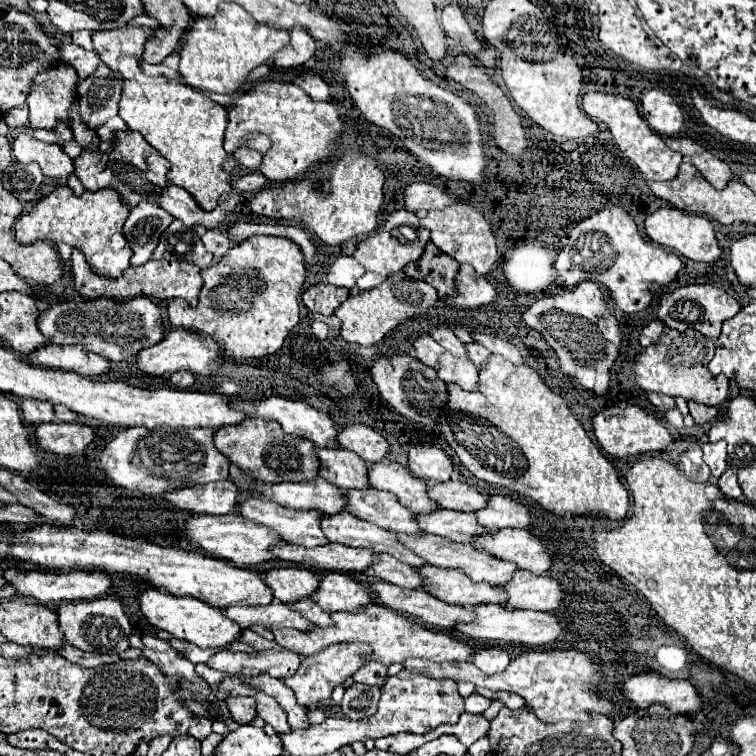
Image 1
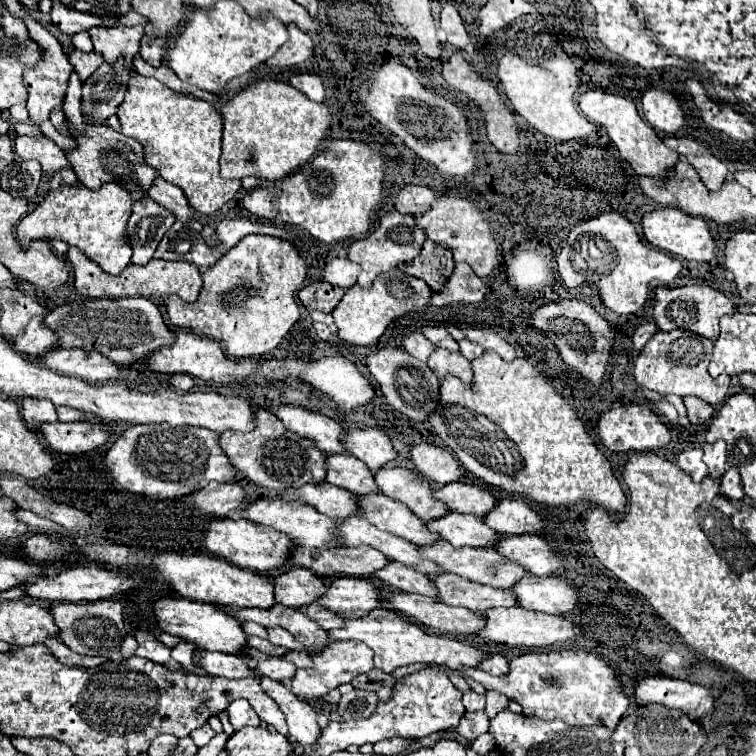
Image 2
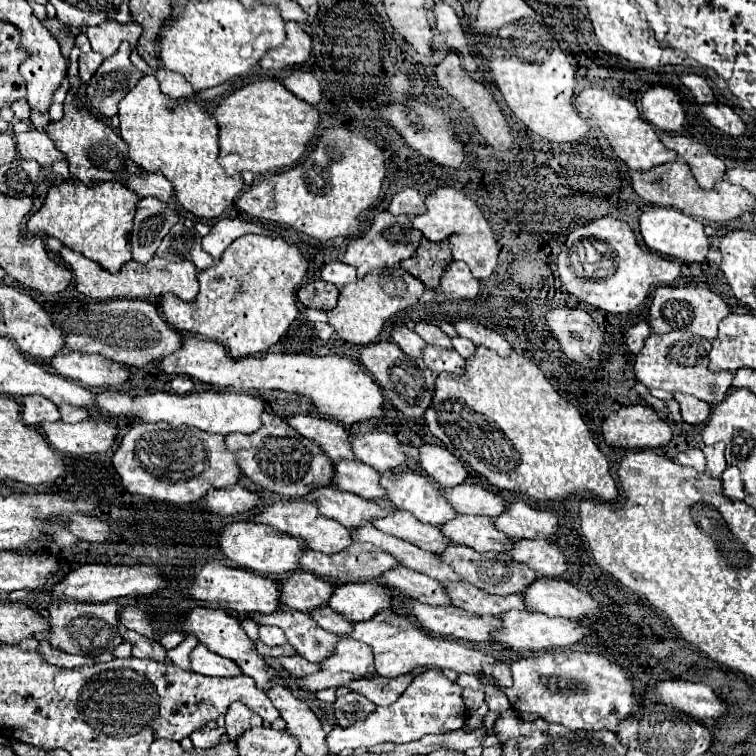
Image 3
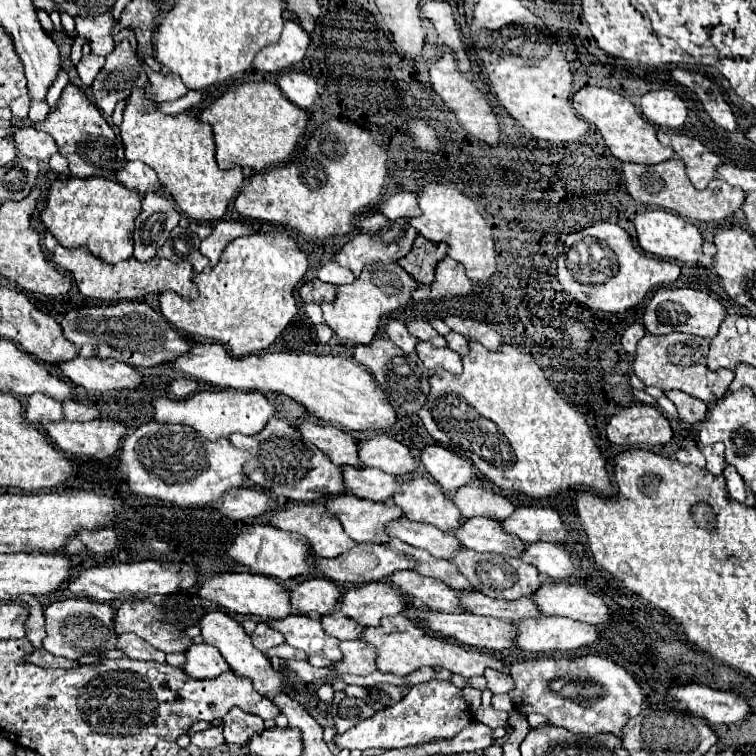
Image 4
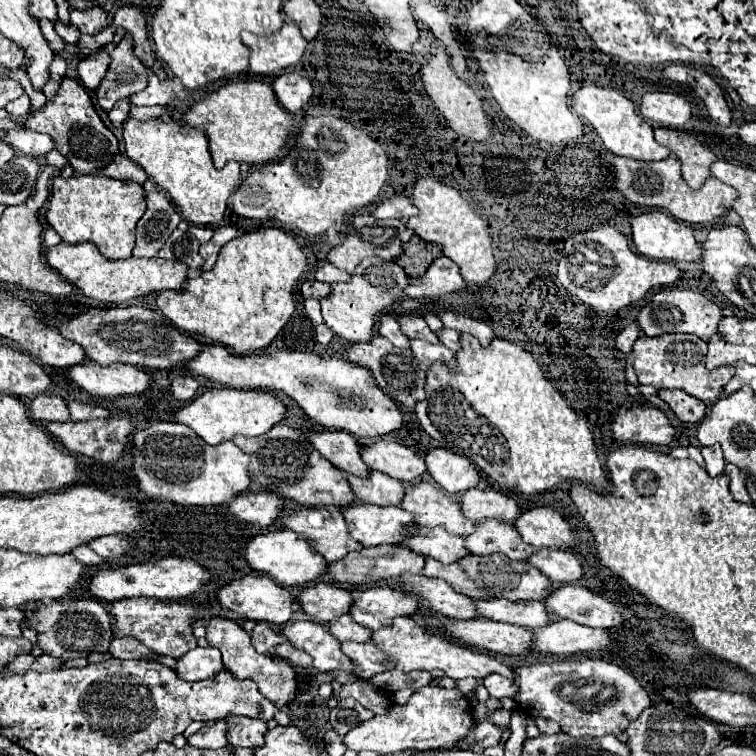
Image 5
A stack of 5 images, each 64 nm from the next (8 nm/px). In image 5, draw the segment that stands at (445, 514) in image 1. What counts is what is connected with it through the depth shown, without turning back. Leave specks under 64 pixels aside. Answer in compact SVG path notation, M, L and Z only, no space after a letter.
M480 520L474 524L474 532L464 536L464 542L472 554L504 554L510 560L528 560L534 552L524 544L520 534L508 522Z

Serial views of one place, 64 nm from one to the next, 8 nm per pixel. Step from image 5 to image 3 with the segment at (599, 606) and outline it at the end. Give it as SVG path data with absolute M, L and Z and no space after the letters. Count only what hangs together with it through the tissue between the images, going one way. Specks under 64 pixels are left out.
M536 578L522 590L526 608L546 616L582 618L598 612L598 602L590 594L574 588L562 578Z

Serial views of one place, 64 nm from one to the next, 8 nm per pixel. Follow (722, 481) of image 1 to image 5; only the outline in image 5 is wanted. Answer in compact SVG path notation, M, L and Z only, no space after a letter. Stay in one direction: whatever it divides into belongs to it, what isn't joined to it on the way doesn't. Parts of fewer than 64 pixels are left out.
M726 464L724 474L730 478L730 492L738 502L750 502L748 490L746 490L746 476L734 466L734 464Z

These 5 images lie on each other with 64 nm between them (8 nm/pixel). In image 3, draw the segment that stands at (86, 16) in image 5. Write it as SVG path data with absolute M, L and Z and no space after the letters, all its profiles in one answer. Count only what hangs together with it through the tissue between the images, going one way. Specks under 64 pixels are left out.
M108 20L108 24L84 28L84 34L88 36L94 52L100 52L104 58L110 58L118 52L122 42L128 42L134 50L138 46L142 28L140 24L118 24L116 20Z

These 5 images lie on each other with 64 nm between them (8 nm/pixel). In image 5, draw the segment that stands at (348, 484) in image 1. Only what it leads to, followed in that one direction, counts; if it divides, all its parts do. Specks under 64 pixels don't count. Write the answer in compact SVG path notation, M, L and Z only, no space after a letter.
M372 470L368 476L348 476L352 492L360 502L378 506L398 506L404 496L404 484L382 472Z

